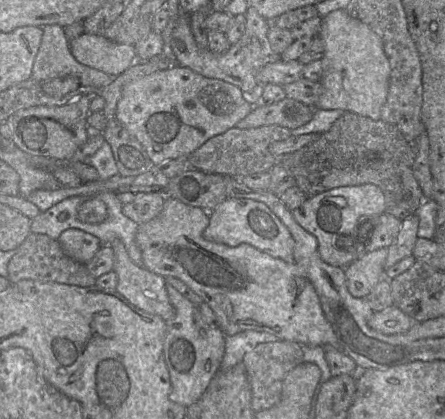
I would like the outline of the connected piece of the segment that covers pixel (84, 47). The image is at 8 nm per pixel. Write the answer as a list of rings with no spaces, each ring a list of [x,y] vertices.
[[[83,33],[69,42],[75,59],[111,76],[118,76],[137,61],[133,45],[113,42],[103,35]]]

